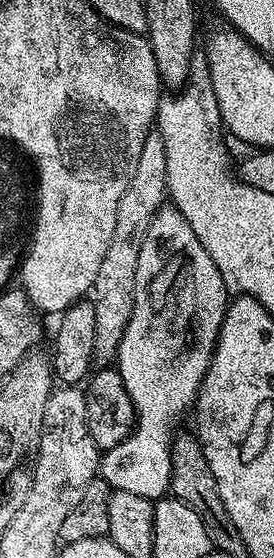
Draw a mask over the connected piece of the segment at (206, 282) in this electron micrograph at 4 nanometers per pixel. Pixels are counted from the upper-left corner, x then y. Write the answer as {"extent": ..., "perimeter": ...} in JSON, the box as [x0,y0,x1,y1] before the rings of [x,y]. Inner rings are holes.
{"extent":[99,207,227,502],"perimeter":[[[162,207],[155,215],[155,219],[151,219],[151,228],[147,231],[147,236],[143,239],[143,247],[139,251],[139,267],[135,267],[135,295],[133,296],[131,319],[123,331],[123,339],[119,339],[115,358],[117,374],[123,379],[123,387],[127,387],[127,395],[131,395],[131,403],[137,409],[137,424],[134,425],[131,435],[127,439],[123,439],[123,443],[104,450],[103,456],[100,458],[99,476],[109,484],[110,490],[118,489],[134,493],[134,495],[143,495],[143,499],[152,502],[156,502],[169,493],[169,480],[171,479],[171,451],[169,448],[178,432],[177,424],[180,423],[181,416],[188,409],[190,412],[194,408],[201,381],[207,375],[207,367],[213,358],[213,349],[217,346],[217,336],[225,318],[226,308],[227,290],[219,267],[215,267],[215,259],[211,259],[211,255],[207,255],[207,251],[203,251],[203,243],[199,243],[199,239],[195,239],[195,231],[191,231],[191,223],[187,223],[187,219],[183,219],[183,215],[177,208]]]}

